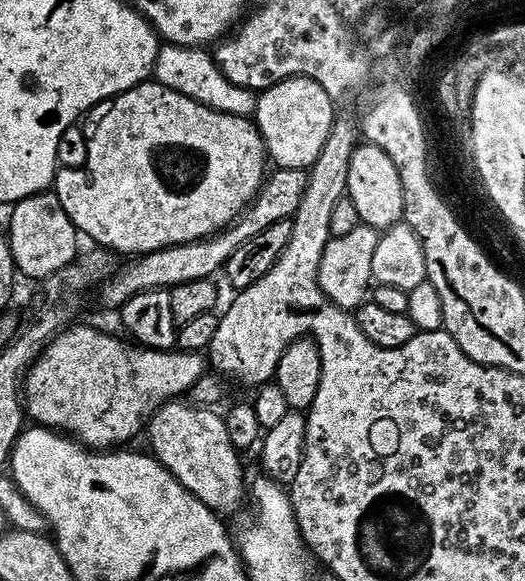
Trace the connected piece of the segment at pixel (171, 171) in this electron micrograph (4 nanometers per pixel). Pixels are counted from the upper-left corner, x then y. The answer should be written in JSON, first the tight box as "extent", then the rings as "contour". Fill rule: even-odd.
{"extent":[54,82,266,254],"contour":[[[155,82],[136,84],[104,110],[88,140],[88,157],[84,160],[88,172],[61,167],[54,181],[58,202],[70,214],[77,233],[85,232],[101,249],[143,254],[212,236],[244,211],[266,179],[264,139],[249,117],[202,106],[202,102]]]}

